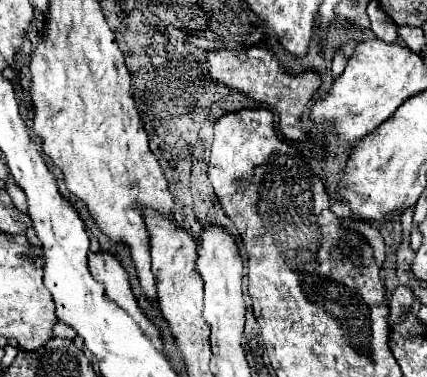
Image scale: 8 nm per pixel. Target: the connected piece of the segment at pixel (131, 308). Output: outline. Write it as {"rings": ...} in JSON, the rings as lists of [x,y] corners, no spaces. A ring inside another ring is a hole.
{"rings":[[[100,251],[100,253],[90,253],[88,255],[88,265],[90,265],[90,273],[96,281],[104,283],[104,291],[108,295],[110,301],[118,303],[118,307],[122,307],[144,331],[146,337],[150,337],[152,343],[156,343],[158,349],[162,349],[162,339],[160,339],[160,327],[156,323],[152,323],[142,307],[138,305],[138,299],[132,293],[130,281],[128,281],[128,273],[124,271],[124,267],[108,253],[108,251]]]}

